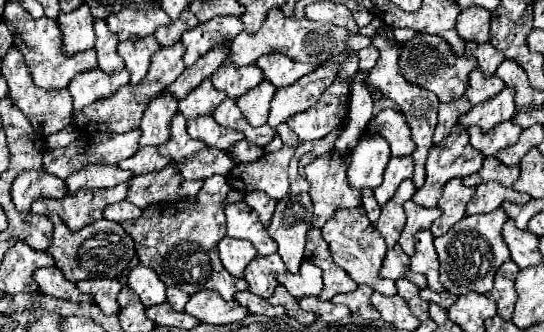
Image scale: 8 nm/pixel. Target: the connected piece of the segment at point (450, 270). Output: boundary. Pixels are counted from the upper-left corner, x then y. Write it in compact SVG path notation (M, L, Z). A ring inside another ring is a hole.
M500 208L480 216L464 216L444 236L434 238L434 246L440 258L440 282L448 292L452 292L454 296L462 296L468 292L486 294L492 288L496 270L506 260L510 260L510 252L500 236L506 220L508 216Z

